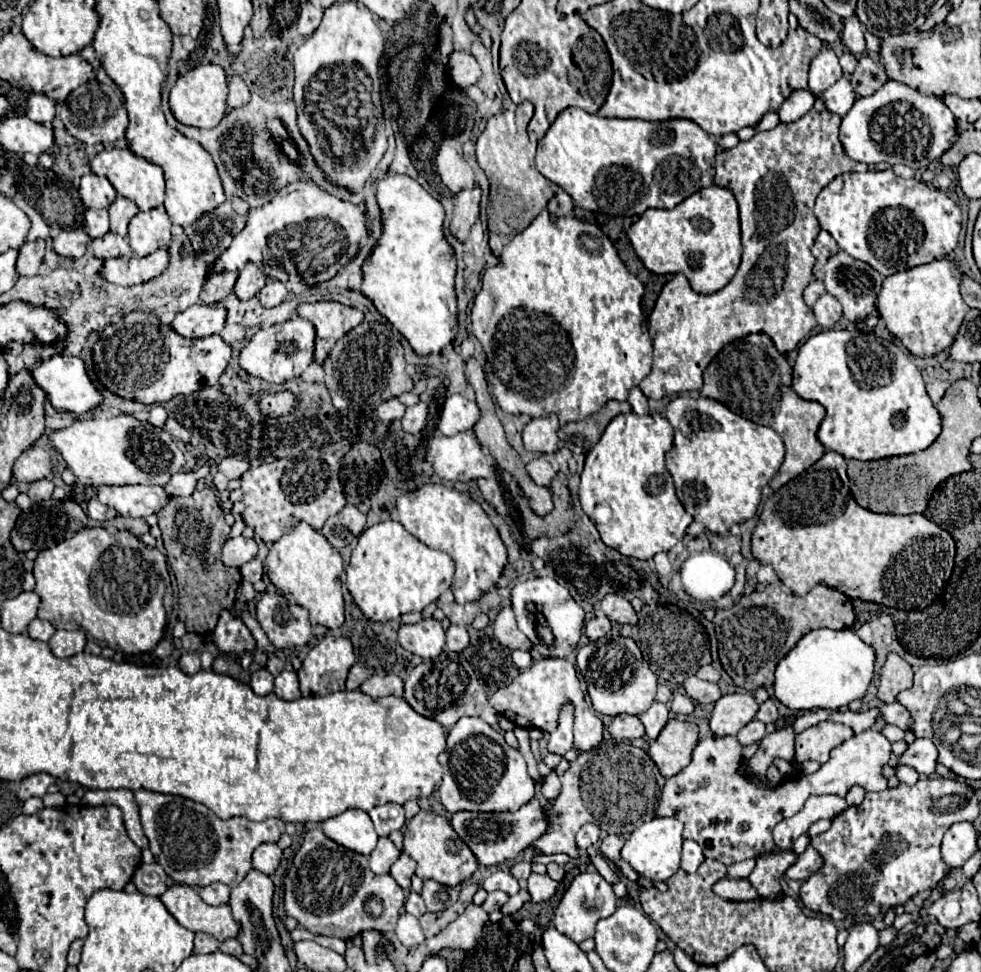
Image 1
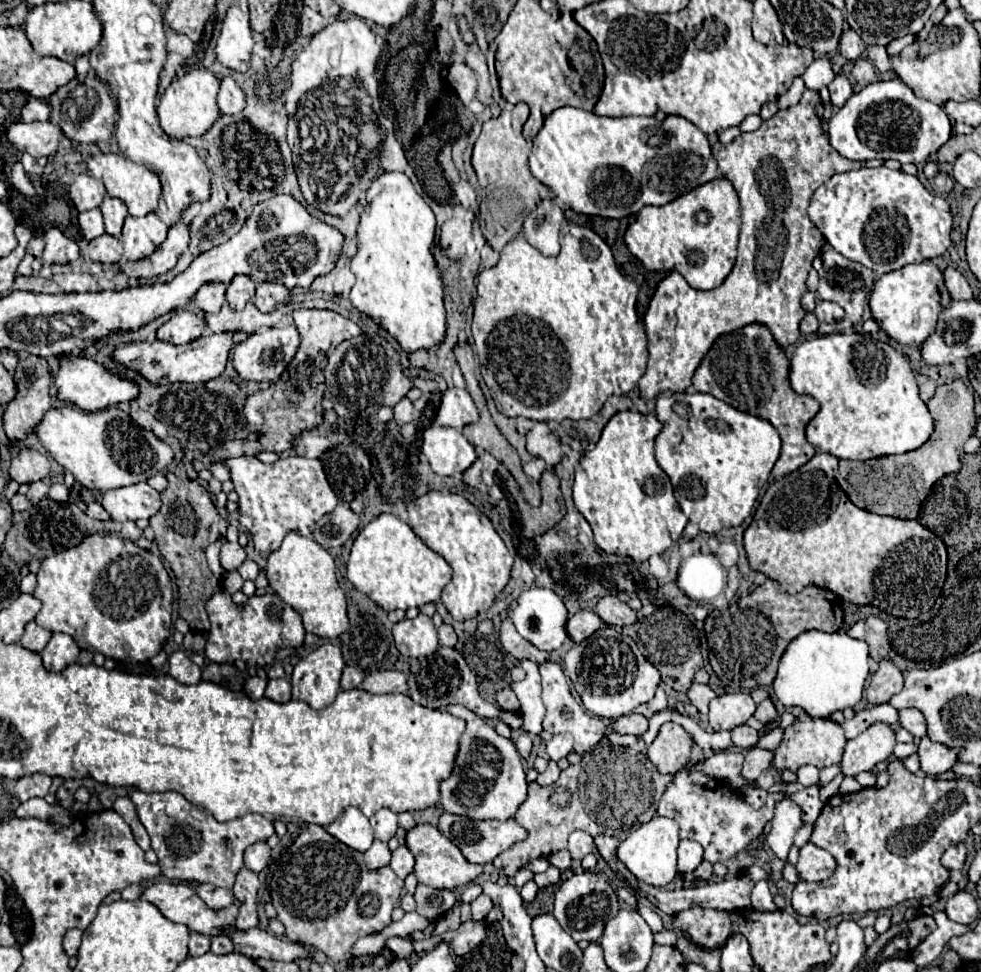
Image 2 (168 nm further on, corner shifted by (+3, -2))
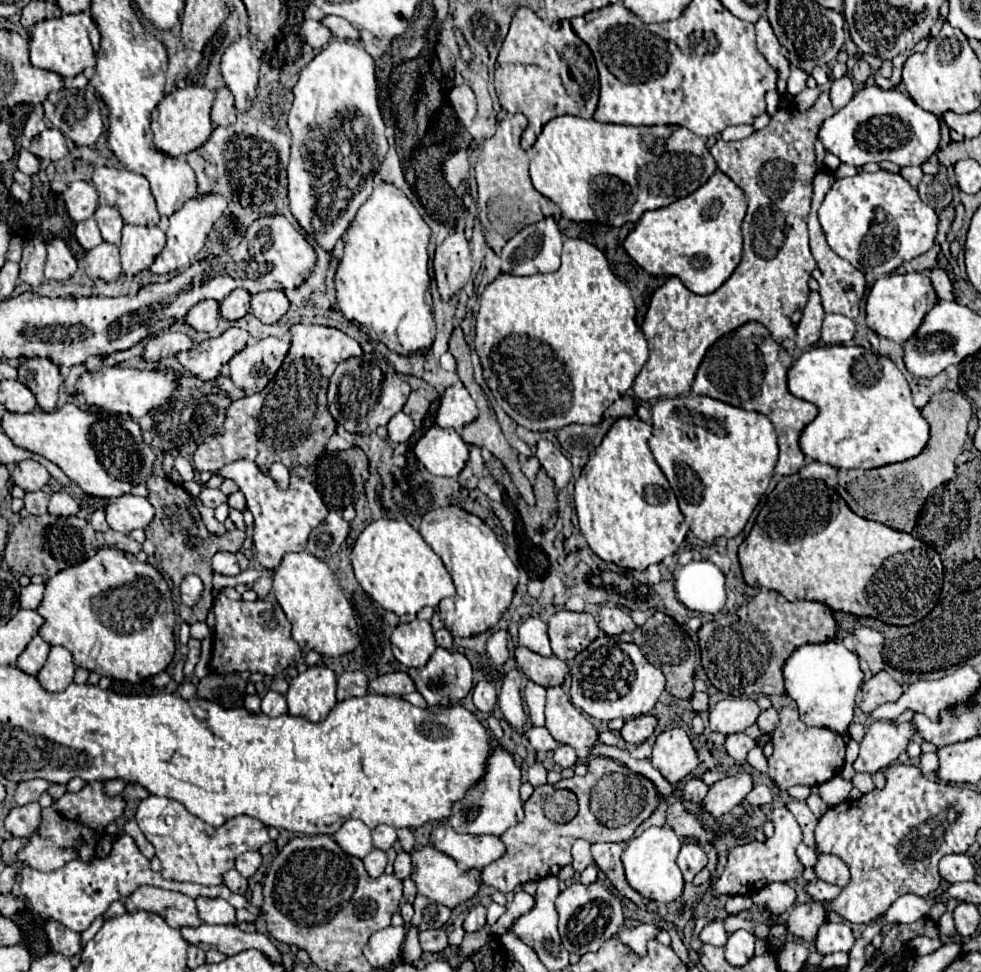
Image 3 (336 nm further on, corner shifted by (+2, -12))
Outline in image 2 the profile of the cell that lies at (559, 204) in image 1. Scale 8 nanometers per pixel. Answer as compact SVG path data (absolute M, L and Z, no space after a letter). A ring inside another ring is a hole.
M547 199L541 201L523 223L521 233L537 247L543 255L557 255L559 253L559 227L565 219L563 209L557 201Z

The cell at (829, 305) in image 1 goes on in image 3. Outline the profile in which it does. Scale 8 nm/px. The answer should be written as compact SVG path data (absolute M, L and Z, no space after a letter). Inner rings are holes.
M826 315L824 323L822 323L822 341L826 345L848 343L848 341L852 341L854 333L856 333L854 321L844 315Z

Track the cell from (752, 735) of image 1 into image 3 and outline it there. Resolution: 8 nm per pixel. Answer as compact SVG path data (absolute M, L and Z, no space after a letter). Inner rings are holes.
M734 733L734 735L728 735L726 743L724 743L728 755L732 759L736 759L740 765L746 765L746 757L748 757L748 751L756 747L754 739L750 739L748 735L744 733Z

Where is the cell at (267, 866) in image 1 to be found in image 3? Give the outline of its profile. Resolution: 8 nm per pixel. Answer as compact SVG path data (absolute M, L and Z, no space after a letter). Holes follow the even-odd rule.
M246 851L246 853L236 857L236 865L234 867L236 867L236 871L240 875L250 879L256 873L256 869L260 867L260 863L262 863L262 855L258 851Z

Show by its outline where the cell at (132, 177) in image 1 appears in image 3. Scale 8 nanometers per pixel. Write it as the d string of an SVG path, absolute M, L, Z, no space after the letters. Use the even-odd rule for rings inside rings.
M98 167L94 169L92 183L100 201L120 211L124 223L130 225L158 225L160 215L156 211L154 197L146 177L128 169Z

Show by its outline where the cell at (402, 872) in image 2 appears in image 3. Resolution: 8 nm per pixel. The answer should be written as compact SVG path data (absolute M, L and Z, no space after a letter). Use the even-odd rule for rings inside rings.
M400 851L396 861L394 861L394 875L398 879L406 879L412 873L412 865L410 865L410 855L406 851Z

